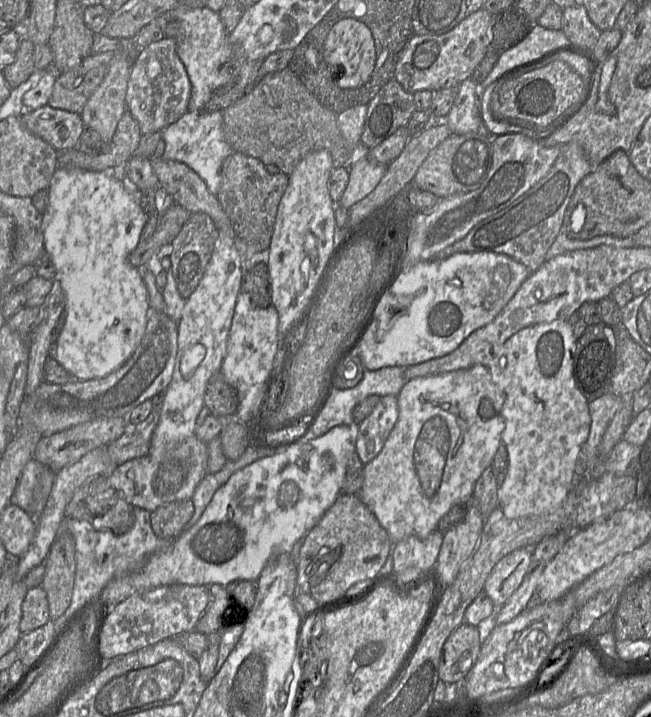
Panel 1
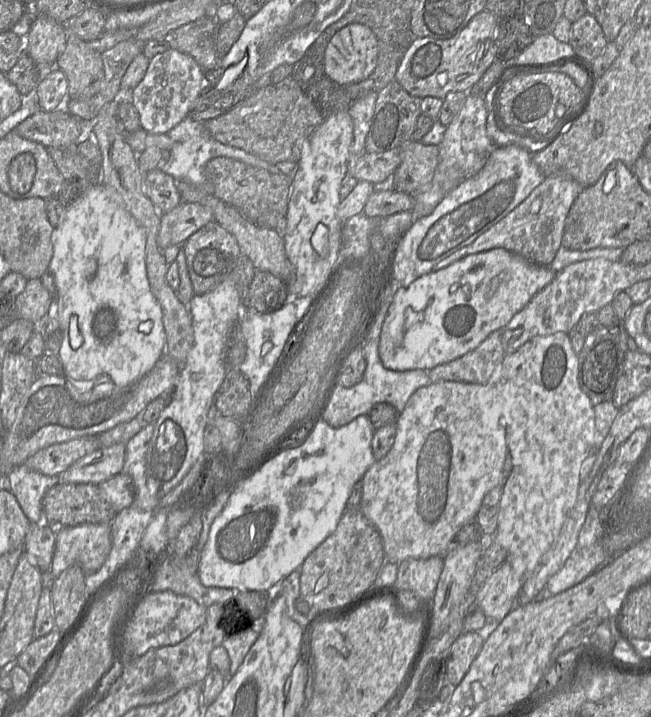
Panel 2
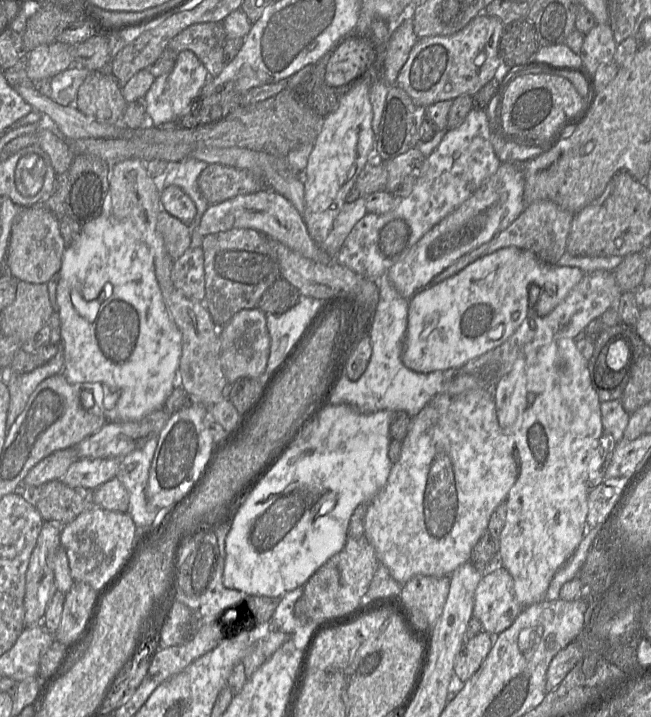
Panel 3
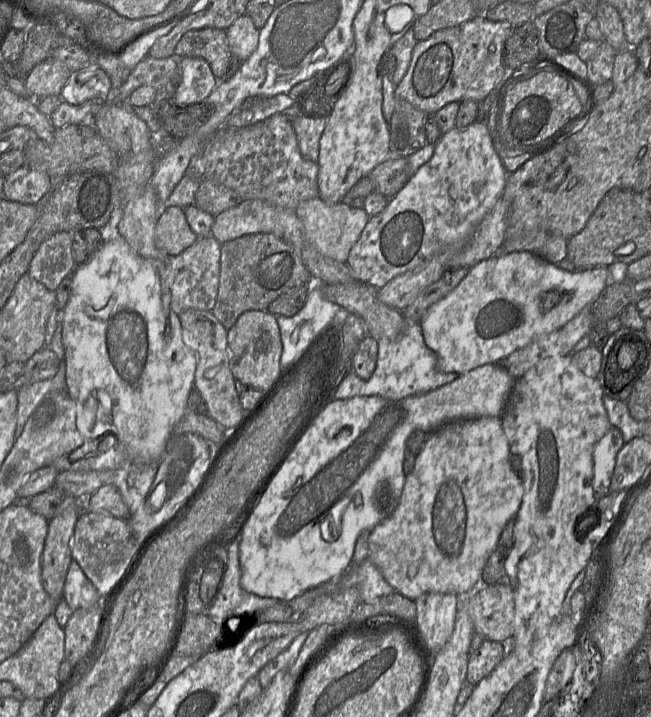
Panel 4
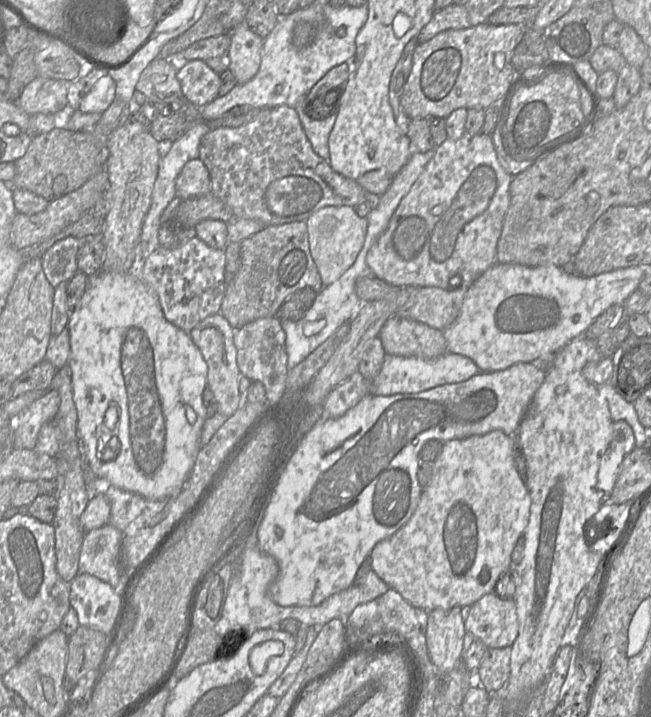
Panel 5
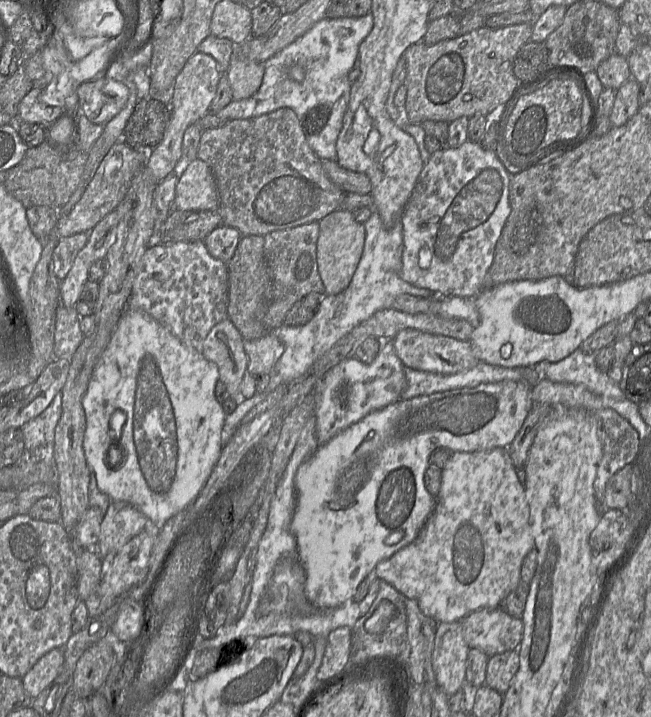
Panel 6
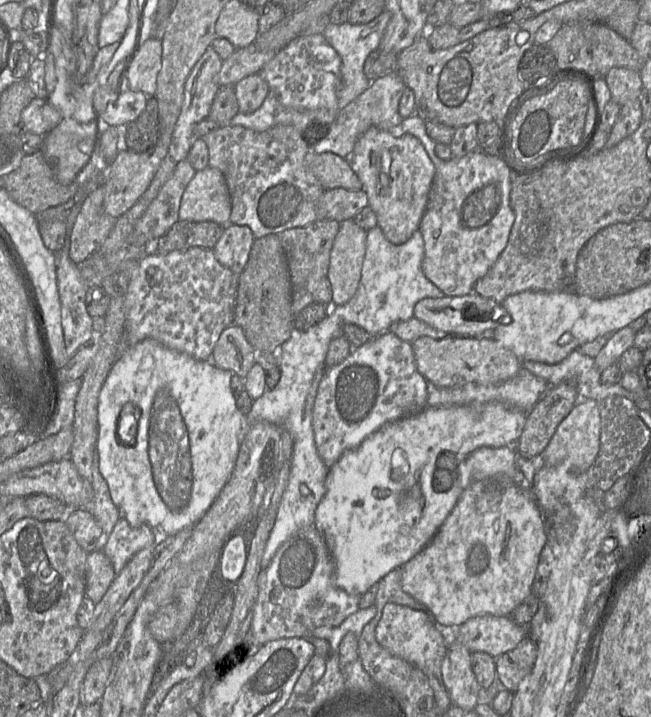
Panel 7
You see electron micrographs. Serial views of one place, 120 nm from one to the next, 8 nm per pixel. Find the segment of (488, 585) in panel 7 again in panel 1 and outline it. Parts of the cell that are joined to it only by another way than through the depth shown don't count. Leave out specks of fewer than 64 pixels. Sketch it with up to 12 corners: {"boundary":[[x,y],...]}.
{"boundary":[[488,367],[409,379],[360,499],[393,543],[470,502],[505,428]]}

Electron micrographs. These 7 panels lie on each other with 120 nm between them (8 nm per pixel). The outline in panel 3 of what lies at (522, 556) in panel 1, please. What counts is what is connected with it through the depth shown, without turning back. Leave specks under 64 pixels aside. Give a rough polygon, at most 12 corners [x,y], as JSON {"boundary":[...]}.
{"boundary":[[502,566],[482,573],[473,616],[497,636],[522,611]]}

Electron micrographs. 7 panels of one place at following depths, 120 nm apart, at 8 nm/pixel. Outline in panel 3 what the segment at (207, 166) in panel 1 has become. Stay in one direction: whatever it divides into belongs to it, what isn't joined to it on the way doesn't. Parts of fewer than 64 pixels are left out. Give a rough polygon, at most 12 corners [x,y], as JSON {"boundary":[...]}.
{"boundary":[[188,157],[168,162],[164,187],[180,187],[194,202],[198,218],[210,205],[198,178],[208,166]]}

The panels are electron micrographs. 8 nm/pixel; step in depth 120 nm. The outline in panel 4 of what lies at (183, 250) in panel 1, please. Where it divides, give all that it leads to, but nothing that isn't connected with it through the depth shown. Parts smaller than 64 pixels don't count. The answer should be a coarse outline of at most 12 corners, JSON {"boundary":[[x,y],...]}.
{"boundary":[[274,234],[222,243],[211,312],[226,330],[313,280]]}

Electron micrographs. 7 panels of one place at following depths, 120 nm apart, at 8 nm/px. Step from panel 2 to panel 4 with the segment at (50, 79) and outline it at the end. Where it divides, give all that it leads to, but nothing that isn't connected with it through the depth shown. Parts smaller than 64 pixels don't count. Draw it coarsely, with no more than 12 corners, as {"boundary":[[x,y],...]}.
{"boundary":[[96,63],[72,72],[60,97],[107,101],[109,75]]}

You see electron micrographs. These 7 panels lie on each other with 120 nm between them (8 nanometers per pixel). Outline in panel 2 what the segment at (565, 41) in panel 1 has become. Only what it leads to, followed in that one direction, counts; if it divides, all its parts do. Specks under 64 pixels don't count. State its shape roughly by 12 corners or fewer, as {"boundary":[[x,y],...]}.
{"boundary":[[552,34],[537,37],[504,63],[551,63],[574,56]]}

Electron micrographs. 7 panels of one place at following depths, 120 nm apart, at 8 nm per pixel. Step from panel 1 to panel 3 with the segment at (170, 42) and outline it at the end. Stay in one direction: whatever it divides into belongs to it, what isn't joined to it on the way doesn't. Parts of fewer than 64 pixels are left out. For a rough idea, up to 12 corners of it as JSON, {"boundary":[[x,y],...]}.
{"boundary":[[193,52],[156,77],[143,98],[148,123],[177,122],[208,71]]}

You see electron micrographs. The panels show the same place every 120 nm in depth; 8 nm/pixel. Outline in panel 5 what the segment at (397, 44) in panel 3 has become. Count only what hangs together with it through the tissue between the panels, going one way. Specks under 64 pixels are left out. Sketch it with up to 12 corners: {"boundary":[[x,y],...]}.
{"boundary":[[411,39],[393,70],[389,102],[397,122],[406,119],[398,91],[412,69],[413,53],[418,45]]}

